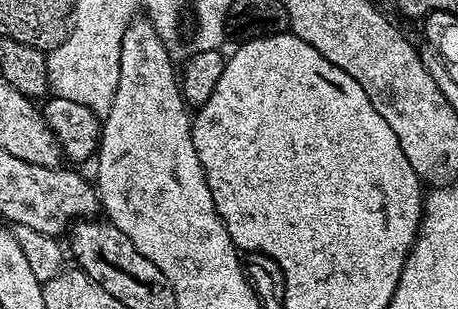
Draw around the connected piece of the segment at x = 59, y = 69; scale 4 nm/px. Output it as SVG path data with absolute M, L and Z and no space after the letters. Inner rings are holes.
M71 31L65 42L46 56L46 73L50 79L49 91L55 96L63 96L72 102L80 102L80 106L88 106L88 110L95 112L98 117L105 117L112 106L112 98L116 98L122 58L119 41L110 39L114 38L103 38L101 35L90 32Z

